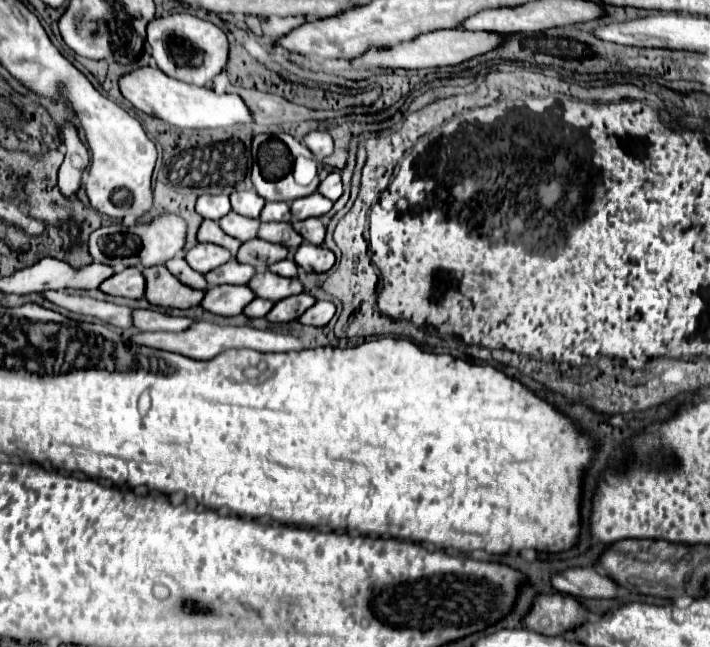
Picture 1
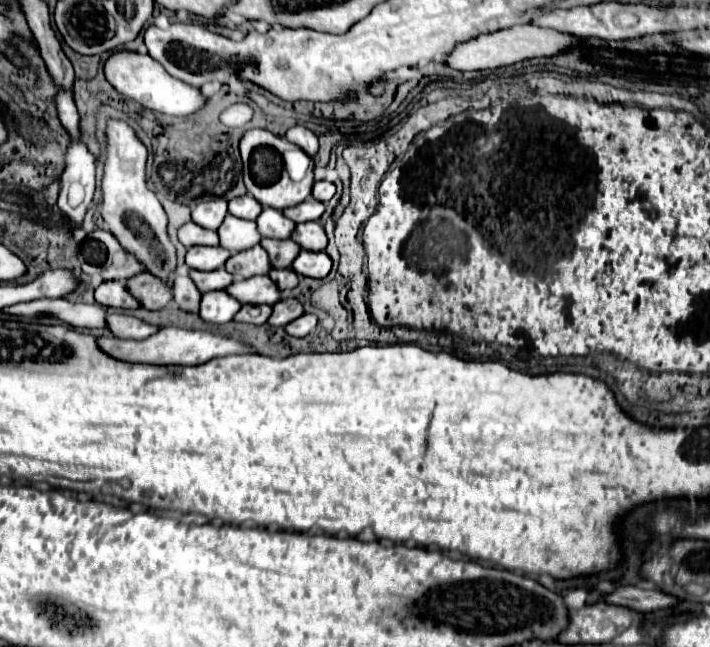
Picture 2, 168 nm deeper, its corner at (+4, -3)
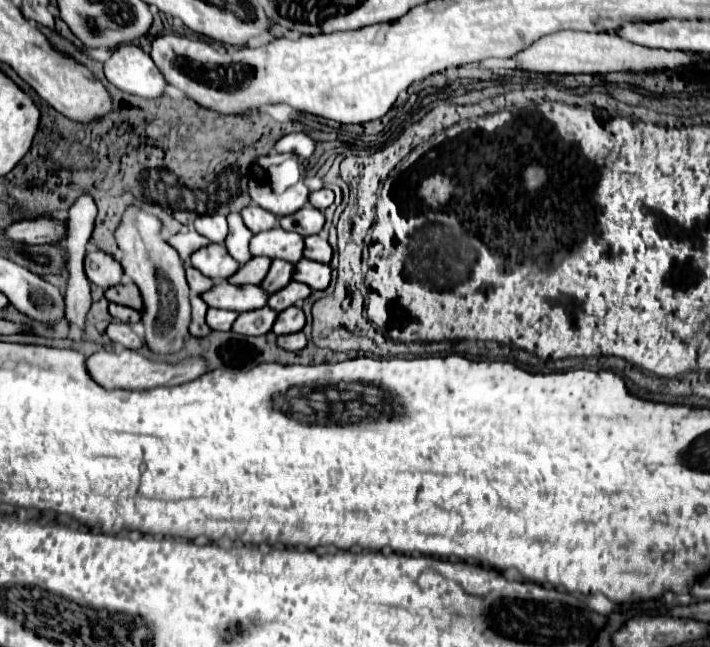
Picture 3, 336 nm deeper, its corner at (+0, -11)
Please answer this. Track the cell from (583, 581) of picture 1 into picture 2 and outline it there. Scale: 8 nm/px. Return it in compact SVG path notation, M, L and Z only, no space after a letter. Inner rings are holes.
M618 587L610 595L606 595L608 603L622 605L634 611L656 611L656 609L668 609L676 607L680 601L664 591L646 591L640 587Z

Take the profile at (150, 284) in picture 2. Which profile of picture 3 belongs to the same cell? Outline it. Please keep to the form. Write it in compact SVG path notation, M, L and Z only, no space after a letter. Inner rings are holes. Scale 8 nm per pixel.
M128 283L128 285L118 285L118 287L110 287L106 291L106 297L114 303L120 303L120 305L126 305L126 307L132 307L136 311L142 311L142 295L138 291L138 287L134 283Z

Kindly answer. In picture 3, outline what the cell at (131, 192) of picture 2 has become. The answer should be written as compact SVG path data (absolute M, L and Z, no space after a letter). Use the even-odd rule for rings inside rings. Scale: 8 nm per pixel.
M128 205L122 211L122 219L114 231L114 237L116 237L120 251L124 253L120 261L124 273L142 291L142 299L144 299L142 323L144 323L144 337L146 337L148 347L154 353L172 353L182 347L182 339L184 335L188 335L190 289L184 277L182 259L178 251L174 251L174 247L170 247L170 243L162 237L162 229L164 225L156 215L136 205Z

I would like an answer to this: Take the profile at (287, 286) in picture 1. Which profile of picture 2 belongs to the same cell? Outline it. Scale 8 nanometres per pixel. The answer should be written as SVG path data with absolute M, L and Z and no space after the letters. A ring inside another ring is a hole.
M256 275L250 279L236 279L224 291L244 305L246 303L248 305L262 305L262 303L274 305L280 297L276 283L268 275Z

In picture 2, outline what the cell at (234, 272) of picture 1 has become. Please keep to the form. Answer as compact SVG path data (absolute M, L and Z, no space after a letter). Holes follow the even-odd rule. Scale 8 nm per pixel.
M220 267L220 269L216 269L216 271L208 271L208 273L190 269L190 279L194 281L194 285L196 285L202 293L208 293L208 291L226 289L234 277L232 277L224 267Z

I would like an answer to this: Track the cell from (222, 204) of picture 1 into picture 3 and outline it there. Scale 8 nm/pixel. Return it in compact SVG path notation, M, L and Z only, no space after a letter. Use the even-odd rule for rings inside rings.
M198 215L198 219L194 221L194 229L208 237L212 243L224 243L226 235L228 235L228 223L224 215Z

